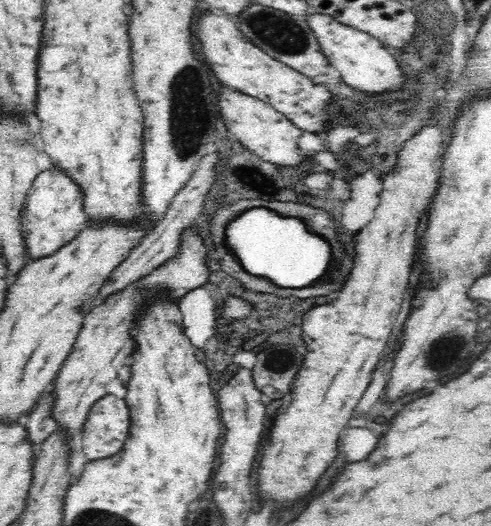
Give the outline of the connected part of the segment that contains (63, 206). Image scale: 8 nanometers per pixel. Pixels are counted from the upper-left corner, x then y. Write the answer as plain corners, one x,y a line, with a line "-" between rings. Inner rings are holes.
52,166
41,171
34,178
22,213
22,231
30,252
28,256
36,259
54,253
61,245
76,237
88,220
82,186
64,168

